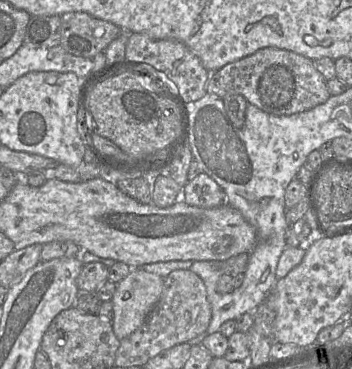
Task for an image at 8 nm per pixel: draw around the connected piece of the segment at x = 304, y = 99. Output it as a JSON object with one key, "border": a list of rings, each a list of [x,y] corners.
{"border":[[[281,48],[259,49],[251,55],[228,63],[217,71],[210,73],[206,85],[206,92],[208,94],[215,94],[220,98],[228,94],[240,94],[248,103],[272,115],[292,115],[307,111],[325,103],[331,96],[327,88],[327,81],[321,73],[318,72],[313,60]]]}

